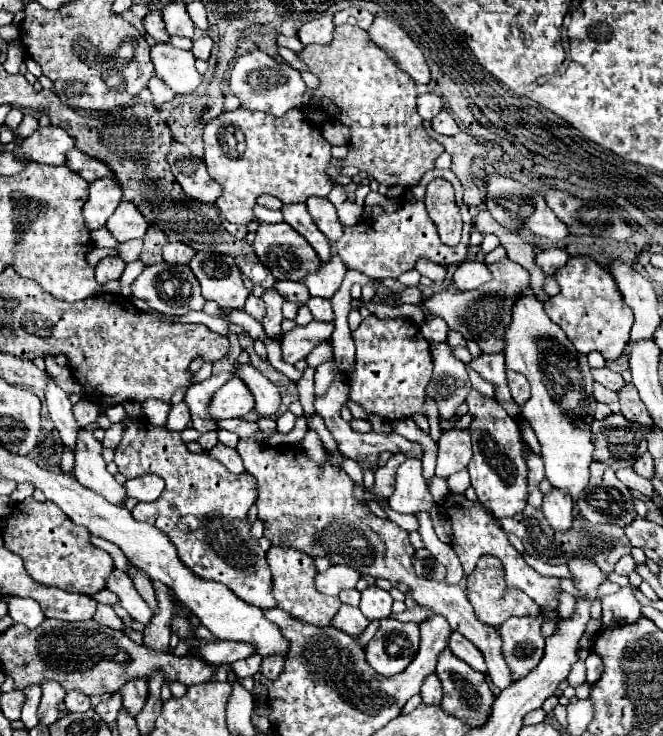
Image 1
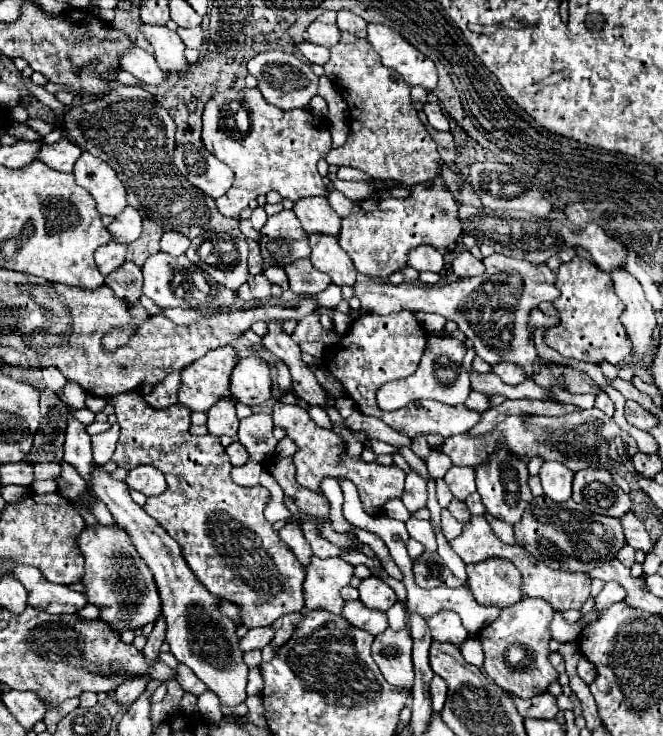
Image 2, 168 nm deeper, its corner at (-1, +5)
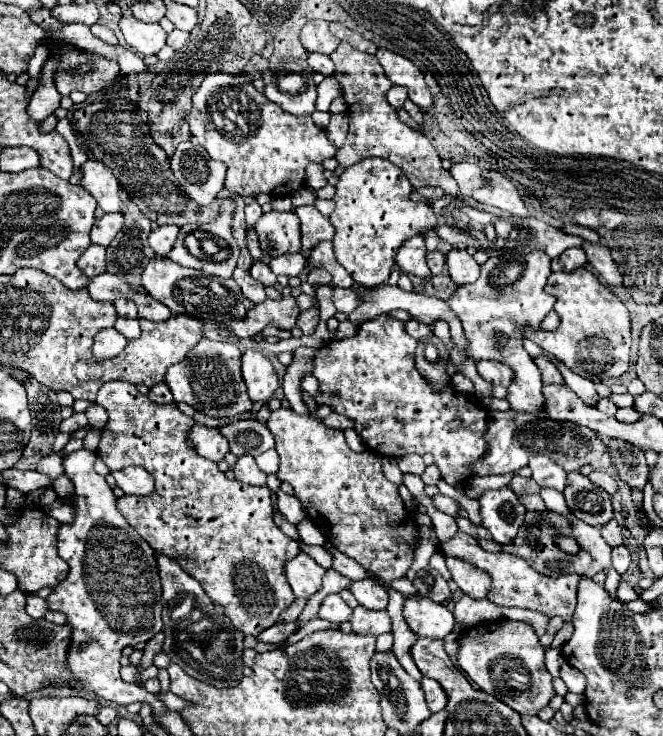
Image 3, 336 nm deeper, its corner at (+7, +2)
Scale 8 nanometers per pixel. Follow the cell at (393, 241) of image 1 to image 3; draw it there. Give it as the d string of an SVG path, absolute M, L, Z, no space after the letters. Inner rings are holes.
M371 158L345 168L335 190L337 206L329 218L335 226L333 250L337 262L357 284L373 288L387 282L401 244L433 230L437 224L431 204L409 200L411 184L389 160Z

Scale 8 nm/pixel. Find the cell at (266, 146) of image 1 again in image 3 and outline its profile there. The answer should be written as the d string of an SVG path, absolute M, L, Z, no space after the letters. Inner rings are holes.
M209 74L193 96L193 108L189 114L191 134L207 150L213 160L227 166L225 188L239 194L241 198L253 198L257 194L283 194L295 192L295 188L305 186L305 166L311 162L323 162L333 158L337 148L327 140L325 130L319 128L311 116L293 116L283 112L277 104L269 102L251 82L237 82L231 74Z

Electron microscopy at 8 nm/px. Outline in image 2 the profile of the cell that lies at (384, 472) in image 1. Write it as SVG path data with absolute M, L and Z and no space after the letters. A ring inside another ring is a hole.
M275 403L273 407L273 423L275 427L285 429L287 437L297 445L297 453L293 455L293 463L297 467L295 479L301 487L323 493L321 491L321 481L325 477L333 477L333 479L349 479L355 487L357 493L361 497L363 509L367 515L371 517L379 517L383 511L383 505L389 499L401 497L403 485L405 485L405 473L393 465L393 467L385 467L379 463L365 463L361 457L351 457L347 453L347 445L341 441L341 437L337 433L333 433L331 429L323 429L319 427L305 409L297 407L297 405L281 405Z

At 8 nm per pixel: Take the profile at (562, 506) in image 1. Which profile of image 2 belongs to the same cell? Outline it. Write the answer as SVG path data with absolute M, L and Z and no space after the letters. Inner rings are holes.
M545 461L541 471L541 485L547 497L551 497L553 501L567 501L571 499L571 481L573 481L573 473L563 467L557 461Z

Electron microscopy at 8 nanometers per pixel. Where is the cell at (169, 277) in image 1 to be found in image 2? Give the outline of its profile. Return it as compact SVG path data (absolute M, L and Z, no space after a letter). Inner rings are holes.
M155 253L149 257L143 265L143 293L155 301L159 307L183 307L183 309L195 309L199 313L215 311L215 309L229 309L237 301L237 291L229 291L227 287L221 287L221 283L209 279L197 265L193 265L185 255L173 257L165 253Z

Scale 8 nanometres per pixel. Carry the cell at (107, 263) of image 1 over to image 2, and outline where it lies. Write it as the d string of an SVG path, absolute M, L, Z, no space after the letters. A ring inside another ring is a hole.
M107 243L107 245L97 247L95 261L97 261L101 275L109 275L111 271L115 271L117 267L121 267L125 263L125 245Z

